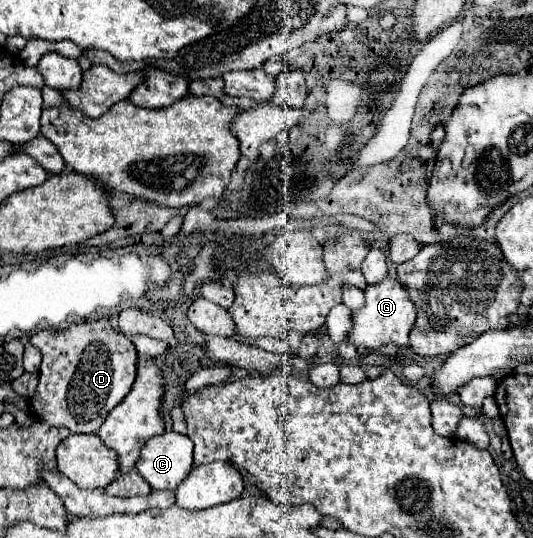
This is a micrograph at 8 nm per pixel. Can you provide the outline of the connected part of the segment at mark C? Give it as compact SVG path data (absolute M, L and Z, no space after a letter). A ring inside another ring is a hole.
M173 430L151 436L135 468L153 490L175 490L193 468L193 442Z

